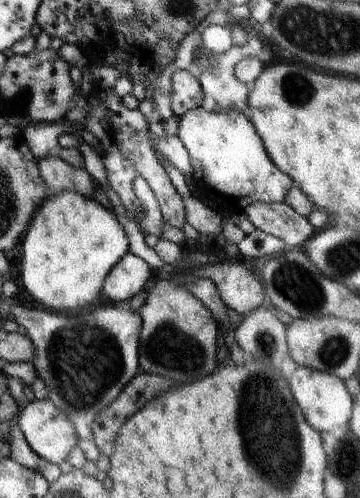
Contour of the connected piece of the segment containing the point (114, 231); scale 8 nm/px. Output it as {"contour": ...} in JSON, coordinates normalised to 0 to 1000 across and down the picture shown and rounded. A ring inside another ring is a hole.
{"contour":[[[164,386],[117,404],[58,482],[53,568],[128,620],[239,624],[275,608],[292,554],[358,506],[353,470],[314,428],[214,386]]]}

